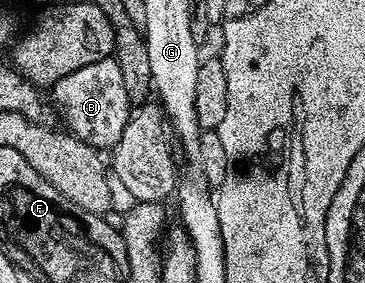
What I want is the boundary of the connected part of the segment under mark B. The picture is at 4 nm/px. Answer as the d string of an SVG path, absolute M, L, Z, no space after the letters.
M102 58L84 64L79 70L64 76L55 86L57 104L69 123L68 131L84 144L92 144L98 150L115 149L131 119L129 88L125 85L126 69L121 69L116 62L113 58Z

